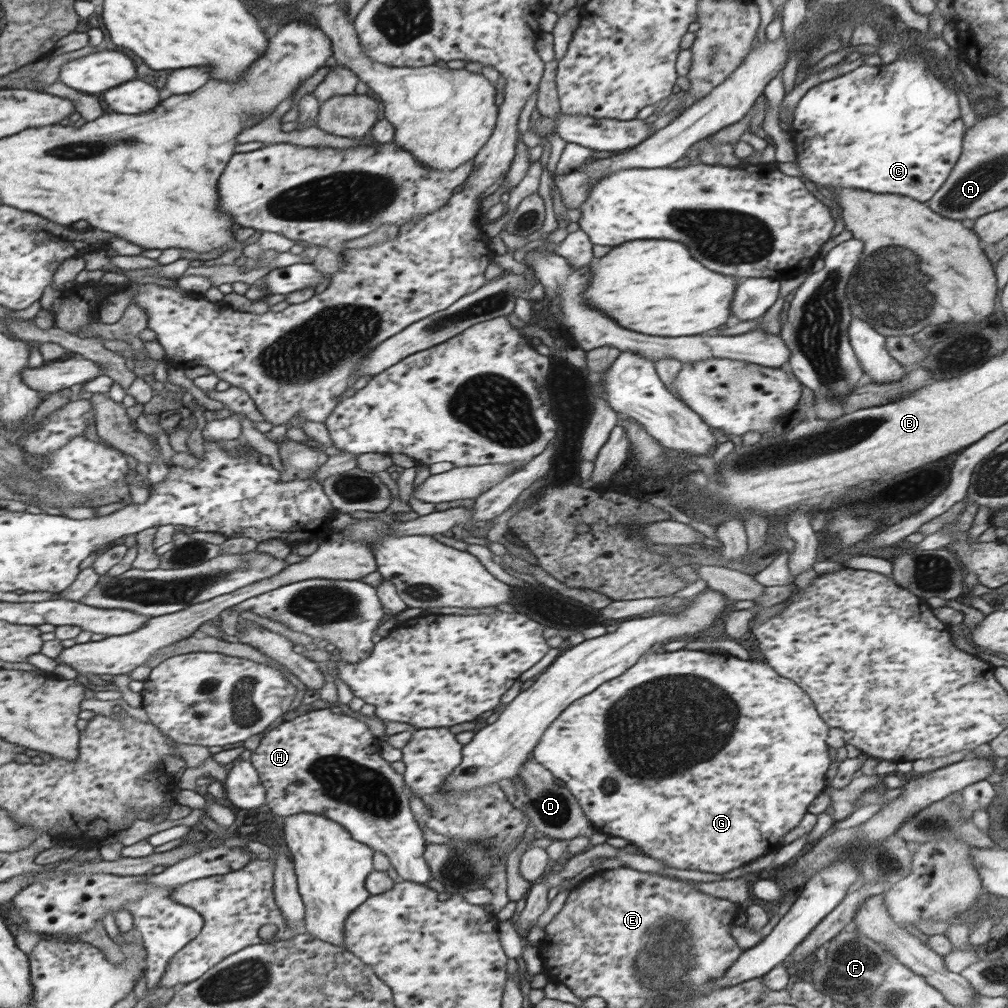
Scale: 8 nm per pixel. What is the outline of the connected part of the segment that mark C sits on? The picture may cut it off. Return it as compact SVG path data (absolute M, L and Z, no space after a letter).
M919 48L915 50L914 55L915 58L903 58L902 55L899 55L897 60L884 66L861 65L856 70L848 72L848 74L843 74L838 78L833 78L832 80L827 80L813 86L796 103L790 135L797 151L798 159L795 163L806 180L810 180L814 185L823 186L828 190L848 188L875 194L889 193L890 195L906 196L922 202L930 200L942 187L942 184L945 184L951 170L960 158L966 126L960 119L958 96L931 72L927 61L920 58Z

